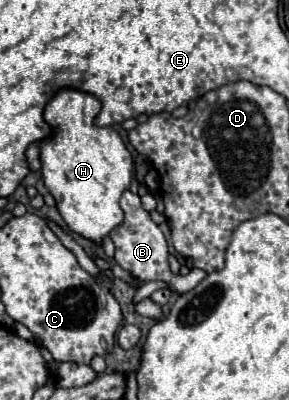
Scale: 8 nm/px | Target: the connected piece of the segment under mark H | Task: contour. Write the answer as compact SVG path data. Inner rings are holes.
M76 89L58 91L46 105L44 119L54 133L40 143L40 157L44 185L52 193L68 229L102 245L102 239L124 221L118 201L130 185L132 157L112 127L94 125L98 113L100 101L94 95Z

